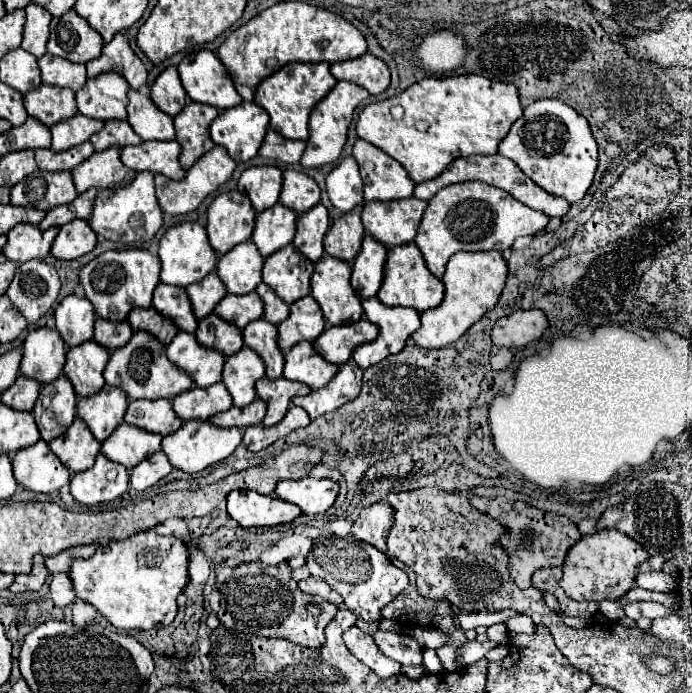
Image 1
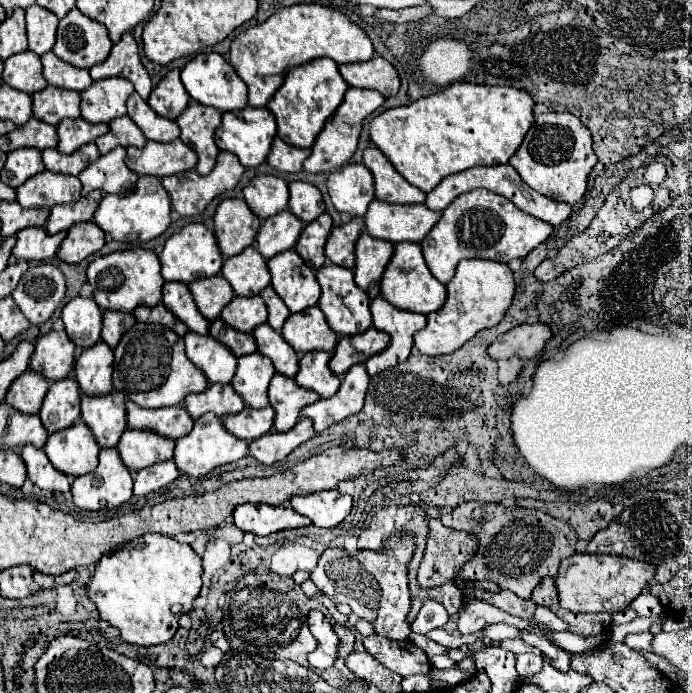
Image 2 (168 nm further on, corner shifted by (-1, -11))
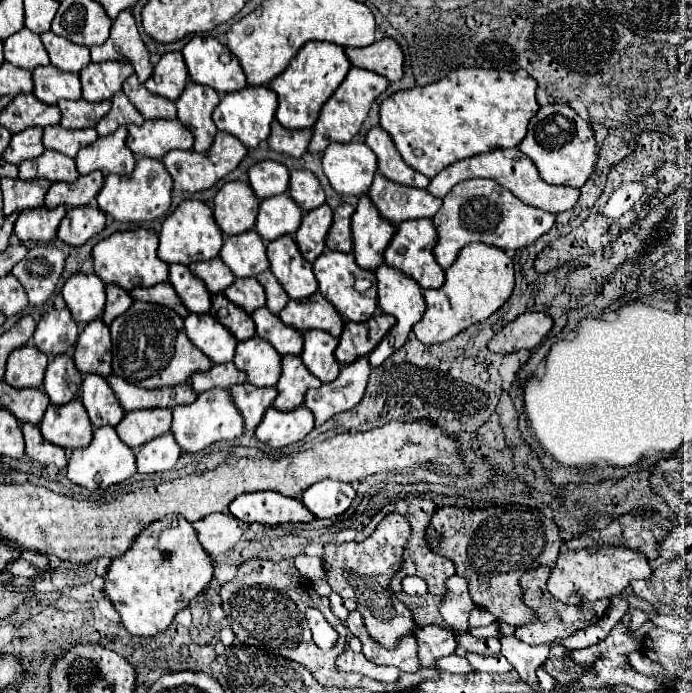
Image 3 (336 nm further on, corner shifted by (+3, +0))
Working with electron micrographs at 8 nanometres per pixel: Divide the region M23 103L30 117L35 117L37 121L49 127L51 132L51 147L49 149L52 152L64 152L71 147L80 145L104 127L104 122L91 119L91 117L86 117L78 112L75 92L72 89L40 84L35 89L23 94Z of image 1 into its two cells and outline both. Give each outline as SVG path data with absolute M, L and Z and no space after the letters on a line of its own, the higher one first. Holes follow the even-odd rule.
M40 84L27 91L23 94L23 103L30 117L35 117L49 128L79 113L75 92L68 88L57 88L56 85Z
M80 112L74 117L67 117L63 121L51 125L51 149L52 152L64 152L71 147L88 141L94 133L98 133L104 127L104 122L91 117L86 117Z

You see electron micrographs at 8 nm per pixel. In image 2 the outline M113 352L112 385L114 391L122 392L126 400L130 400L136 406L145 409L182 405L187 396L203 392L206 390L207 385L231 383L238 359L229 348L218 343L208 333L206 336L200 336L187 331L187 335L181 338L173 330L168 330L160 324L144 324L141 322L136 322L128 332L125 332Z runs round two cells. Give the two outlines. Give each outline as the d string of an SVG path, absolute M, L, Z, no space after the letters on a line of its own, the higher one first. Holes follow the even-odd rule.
M136 322L113 349L114 363L112 385L114 391L122 392L126 400L145 409L178 406L189 395L206 390L208 380L187 358L184 338L160 324Z
M187 331L184 346L187 358L203 372L208 385L231 383L238 358L224 344L218 343L208 333L206 336L200 336Z

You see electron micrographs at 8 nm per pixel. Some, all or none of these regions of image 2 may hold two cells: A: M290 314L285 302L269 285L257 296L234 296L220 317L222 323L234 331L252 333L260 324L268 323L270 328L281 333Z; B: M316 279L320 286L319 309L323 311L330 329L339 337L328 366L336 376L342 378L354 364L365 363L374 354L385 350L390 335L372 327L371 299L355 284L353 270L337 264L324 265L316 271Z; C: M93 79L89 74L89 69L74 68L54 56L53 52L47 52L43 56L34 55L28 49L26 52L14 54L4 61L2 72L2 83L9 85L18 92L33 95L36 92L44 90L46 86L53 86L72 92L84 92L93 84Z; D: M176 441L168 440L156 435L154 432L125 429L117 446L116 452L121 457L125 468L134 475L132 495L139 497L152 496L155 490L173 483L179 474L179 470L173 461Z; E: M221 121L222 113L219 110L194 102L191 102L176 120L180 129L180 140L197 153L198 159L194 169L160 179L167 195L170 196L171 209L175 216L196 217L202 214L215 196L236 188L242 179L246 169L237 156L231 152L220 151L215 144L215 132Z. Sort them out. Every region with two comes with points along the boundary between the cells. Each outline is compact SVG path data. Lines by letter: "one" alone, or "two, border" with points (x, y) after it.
A: two, border (260, 295), (267, 310), (267, 322)
B: two, border (371, 327), (361, 333), (343, 335), (339, 338)
C: two, border (40, 56), (41, 72), (48, 85)
D: two, border (171, 459), (157, 461), (133, 474)
E: two, border (220, 151), (216, 156), (214, 166), (206, 174), (200, 174), (193, 169)

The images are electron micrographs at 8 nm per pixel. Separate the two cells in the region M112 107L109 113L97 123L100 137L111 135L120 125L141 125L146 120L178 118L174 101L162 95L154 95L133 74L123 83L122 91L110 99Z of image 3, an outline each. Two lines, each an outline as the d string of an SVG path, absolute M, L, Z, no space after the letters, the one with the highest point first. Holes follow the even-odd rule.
M136 74L125 80L122 90L145 120L178 118L175 102L162 95L150 93L149 89L138 81Z
M123 90L115 93L110 101L112 102L111 110L94 128L100 137L111 135L116 129L120 128L120 125L141 125L146 121L141 112L129 101Z

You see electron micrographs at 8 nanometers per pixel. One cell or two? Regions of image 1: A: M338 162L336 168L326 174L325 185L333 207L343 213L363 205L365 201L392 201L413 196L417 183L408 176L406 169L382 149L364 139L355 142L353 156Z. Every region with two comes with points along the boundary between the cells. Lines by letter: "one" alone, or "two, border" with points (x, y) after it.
A: two, border (353, 156), (361, 177), (364, 202)

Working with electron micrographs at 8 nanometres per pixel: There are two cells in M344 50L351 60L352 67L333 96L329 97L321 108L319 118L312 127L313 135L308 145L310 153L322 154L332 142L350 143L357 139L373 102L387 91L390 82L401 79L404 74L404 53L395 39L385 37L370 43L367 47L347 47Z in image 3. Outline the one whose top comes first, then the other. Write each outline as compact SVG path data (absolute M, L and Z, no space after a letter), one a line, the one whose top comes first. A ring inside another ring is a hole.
M385 37L367 47L347 47L344 50L351 60L352 67L373 71L387 77L390 82L403 77L405 57L395 39Z
M351 67L333 96L323 104L319 118L312 127L313 135L308 145L308 152L322 154L332 142L350 143L357 139L365 119L369 116L373 102L387 91L389 84L387 77L382 77L373 71Z

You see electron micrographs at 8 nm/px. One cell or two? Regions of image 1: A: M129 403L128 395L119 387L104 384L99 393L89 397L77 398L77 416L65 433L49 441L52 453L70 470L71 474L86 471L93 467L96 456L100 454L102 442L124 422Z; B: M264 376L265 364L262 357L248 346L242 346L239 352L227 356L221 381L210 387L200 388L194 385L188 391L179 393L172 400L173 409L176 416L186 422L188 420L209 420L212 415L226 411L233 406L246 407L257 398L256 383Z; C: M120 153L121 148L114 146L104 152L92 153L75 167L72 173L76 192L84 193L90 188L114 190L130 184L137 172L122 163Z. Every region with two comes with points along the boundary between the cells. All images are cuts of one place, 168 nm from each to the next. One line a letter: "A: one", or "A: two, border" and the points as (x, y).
A: two, border (76, 416), (83, 420), (91, 434), (101, 442)
B: two, border (221, 379), (224, 388), (231, 396), (233, 405)
C: one

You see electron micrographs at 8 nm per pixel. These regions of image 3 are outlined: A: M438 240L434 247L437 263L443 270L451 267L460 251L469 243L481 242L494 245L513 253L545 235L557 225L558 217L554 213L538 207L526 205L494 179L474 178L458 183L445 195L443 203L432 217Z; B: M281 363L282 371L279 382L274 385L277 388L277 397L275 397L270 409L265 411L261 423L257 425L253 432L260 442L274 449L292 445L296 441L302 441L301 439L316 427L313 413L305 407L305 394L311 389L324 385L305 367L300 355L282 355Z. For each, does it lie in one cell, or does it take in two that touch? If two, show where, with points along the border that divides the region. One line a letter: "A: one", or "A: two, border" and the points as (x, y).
A: one
B: two, border (304, 404), (291, 410), (278, 410), (271, 406)

